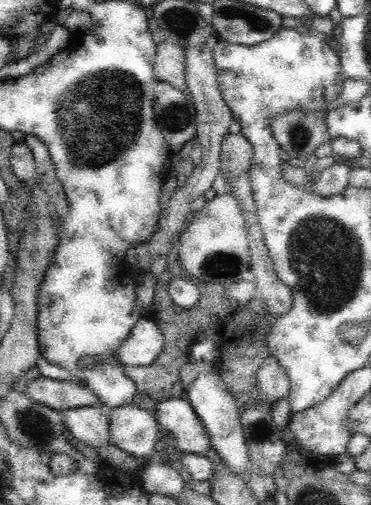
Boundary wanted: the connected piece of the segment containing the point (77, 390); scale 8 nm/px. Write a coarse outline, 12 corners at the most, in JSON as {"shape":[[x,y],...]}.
{"shape":[[41,375],[28,381],[30,399],[59,412],[104,406],[76,381]]}

